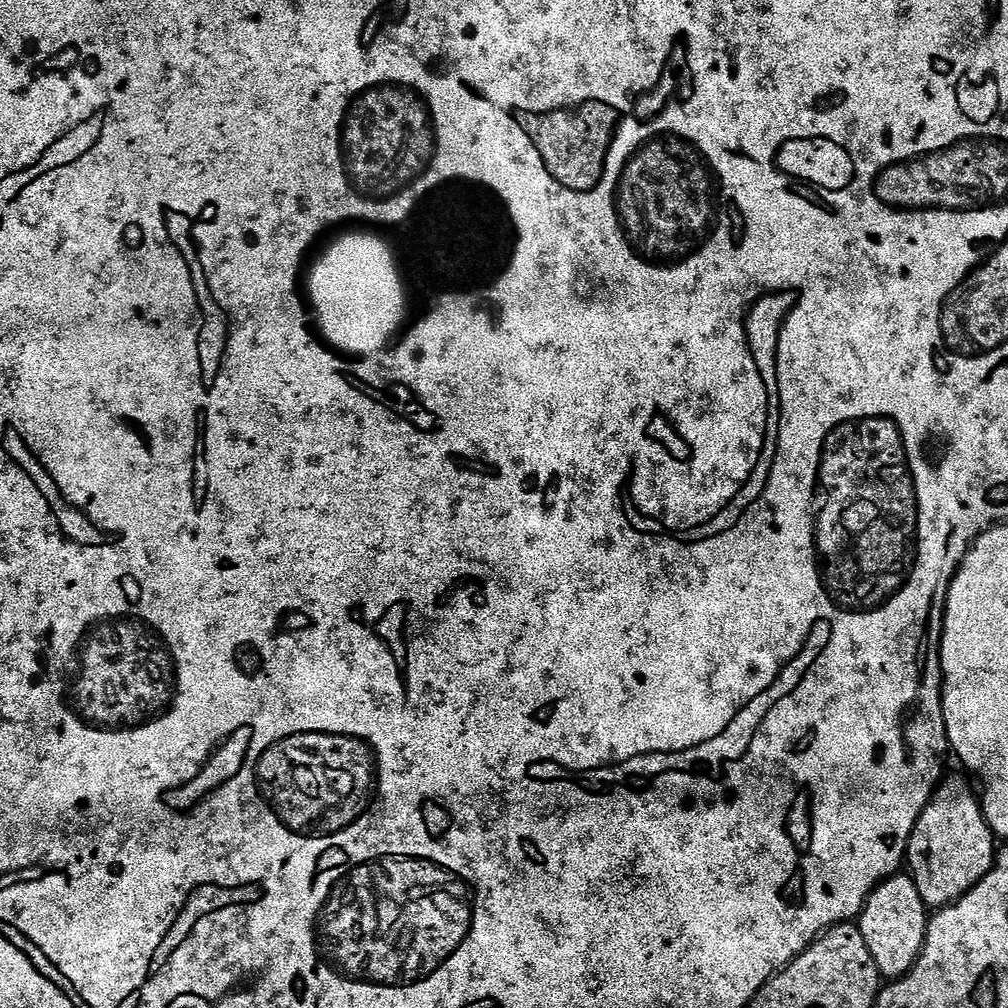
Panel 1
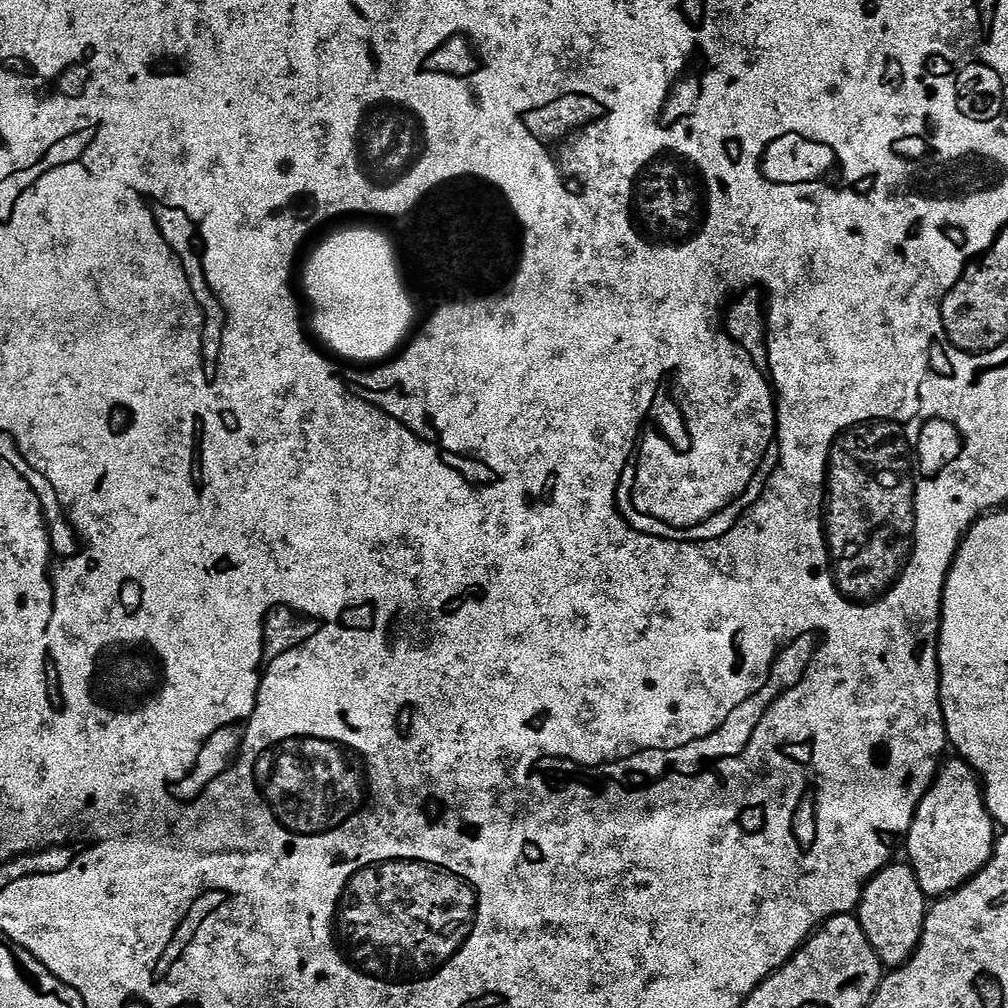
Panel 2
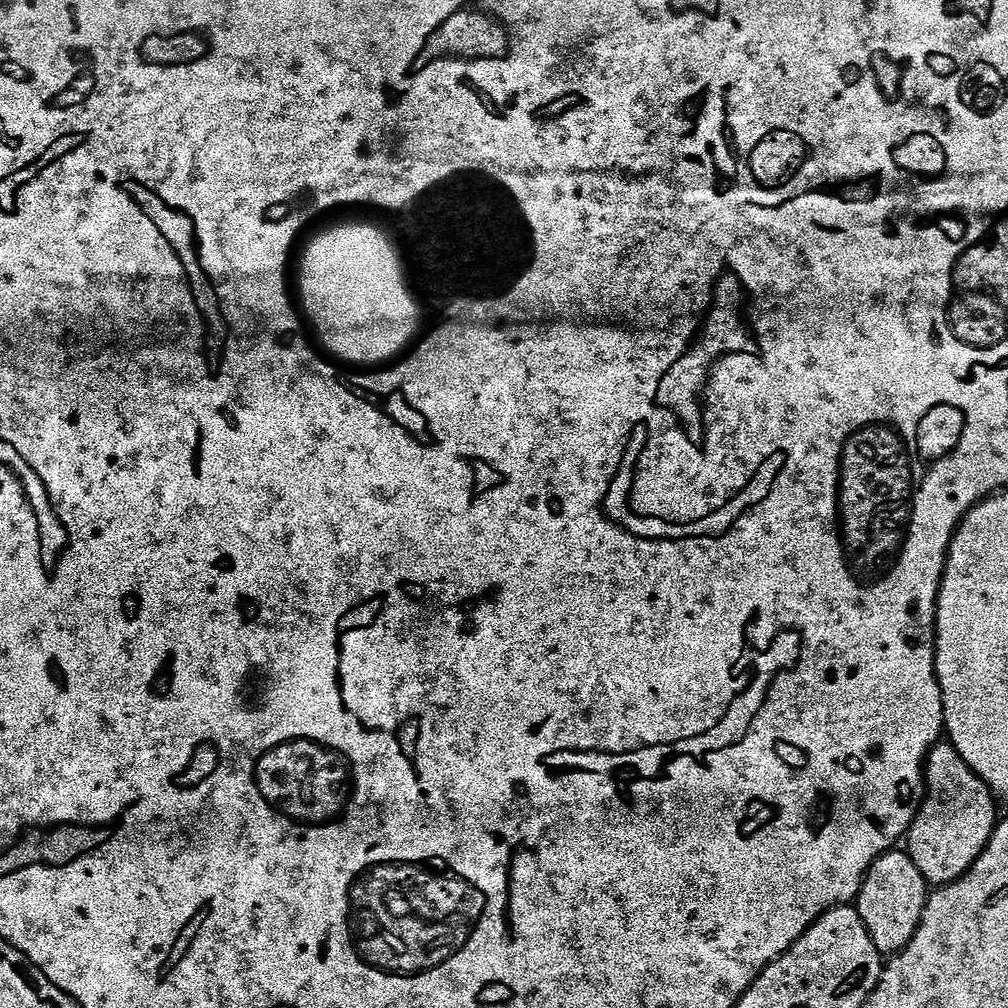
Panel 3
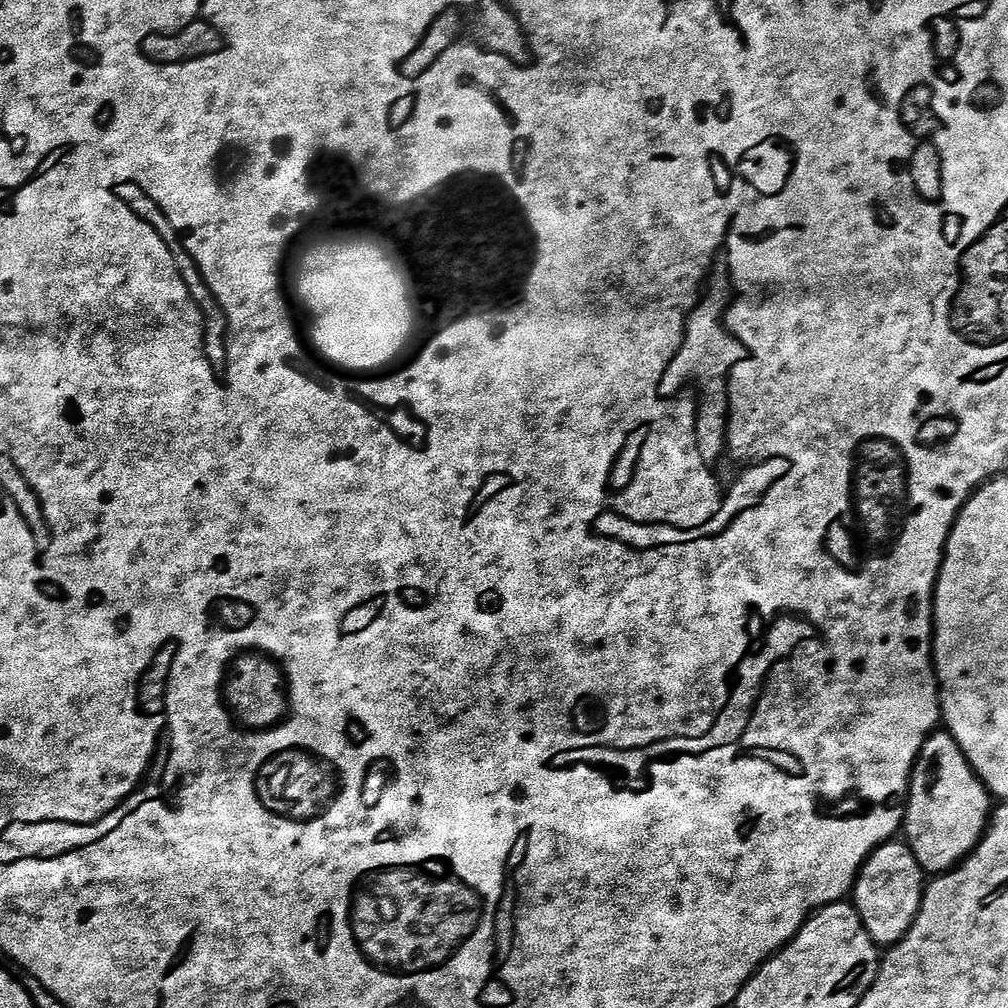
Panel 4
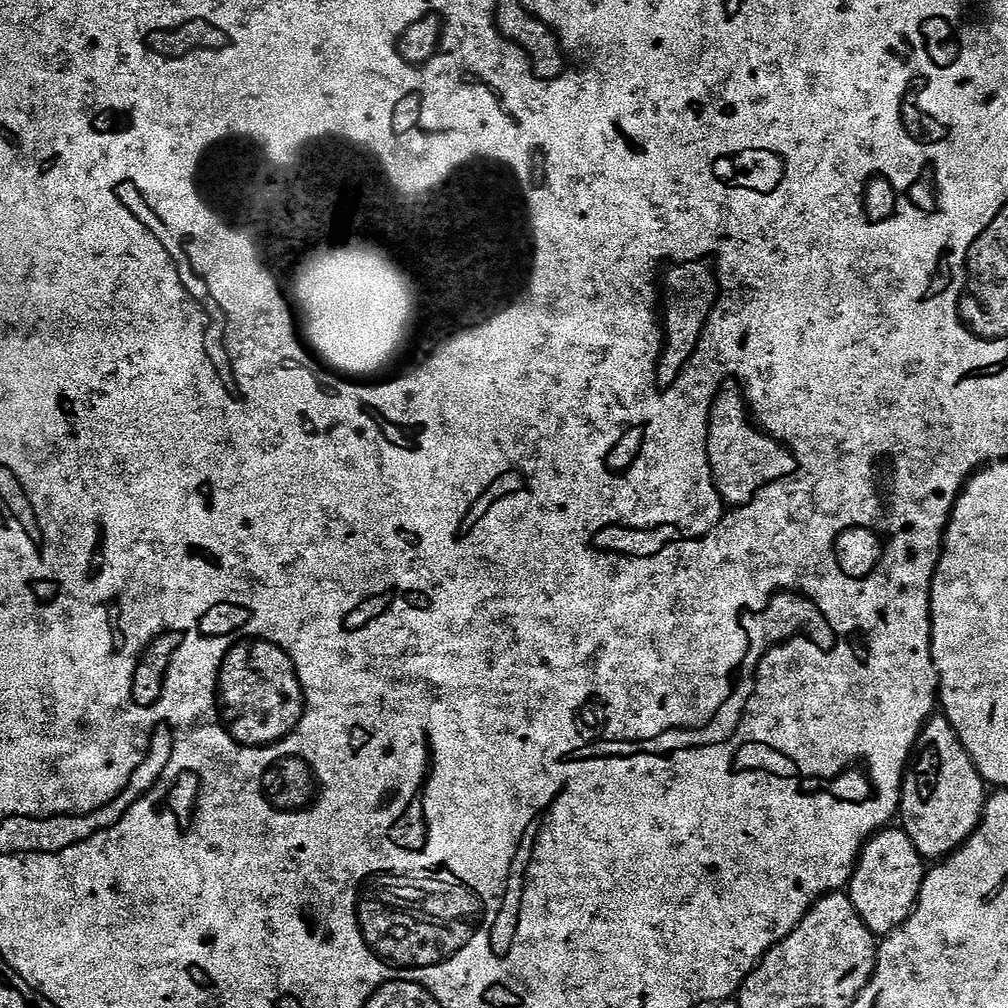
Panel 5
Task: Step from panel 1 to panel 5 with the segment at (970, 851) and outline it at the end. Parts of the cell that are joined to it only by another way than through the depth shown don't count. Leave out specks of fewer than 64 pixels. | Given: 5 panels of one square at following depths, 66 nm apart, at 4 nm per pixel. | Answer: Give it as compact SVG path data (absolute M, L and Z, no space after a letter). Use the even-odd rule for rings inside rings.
M942 714L928 721L916 739L912 750L910 763L904 774L904 787L900 789L899 819L904 819L902 831L914 842L925 861L936 862L952 855L961 844L970 839L980 825L980 817L984 814L986 803L986 782L980 776L976 763L962 746L958 734L951 722Z

